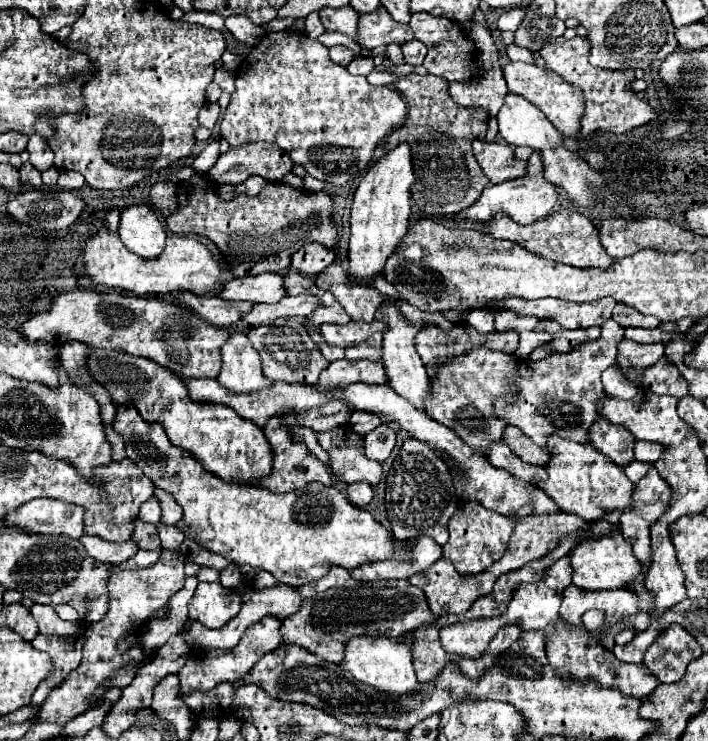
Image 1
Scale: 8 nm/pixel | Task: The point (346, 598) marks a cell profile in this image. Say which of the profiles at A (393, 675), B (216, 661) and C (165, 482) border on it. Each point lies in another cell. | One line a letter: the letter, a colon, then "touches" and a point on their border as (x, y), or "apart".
A: touches (370, 636)
B: touches (280, 632)
C: touches (325, 574)

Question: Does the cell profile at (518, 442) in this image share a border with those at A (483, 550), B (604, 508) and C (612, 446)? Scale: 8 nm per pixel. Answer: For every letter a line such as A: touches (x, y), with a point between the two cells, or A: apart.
A: apart
B: touches (550, 458)
C: apart

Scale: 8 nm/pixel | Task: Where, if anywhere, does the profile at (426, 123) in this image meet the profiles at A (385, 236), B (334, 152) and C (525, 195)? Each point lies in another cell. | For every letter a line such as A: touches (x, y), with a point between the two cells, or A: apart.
A: touches (412, 168)
B: touches (406, 109)
C: touches (476, 201)

